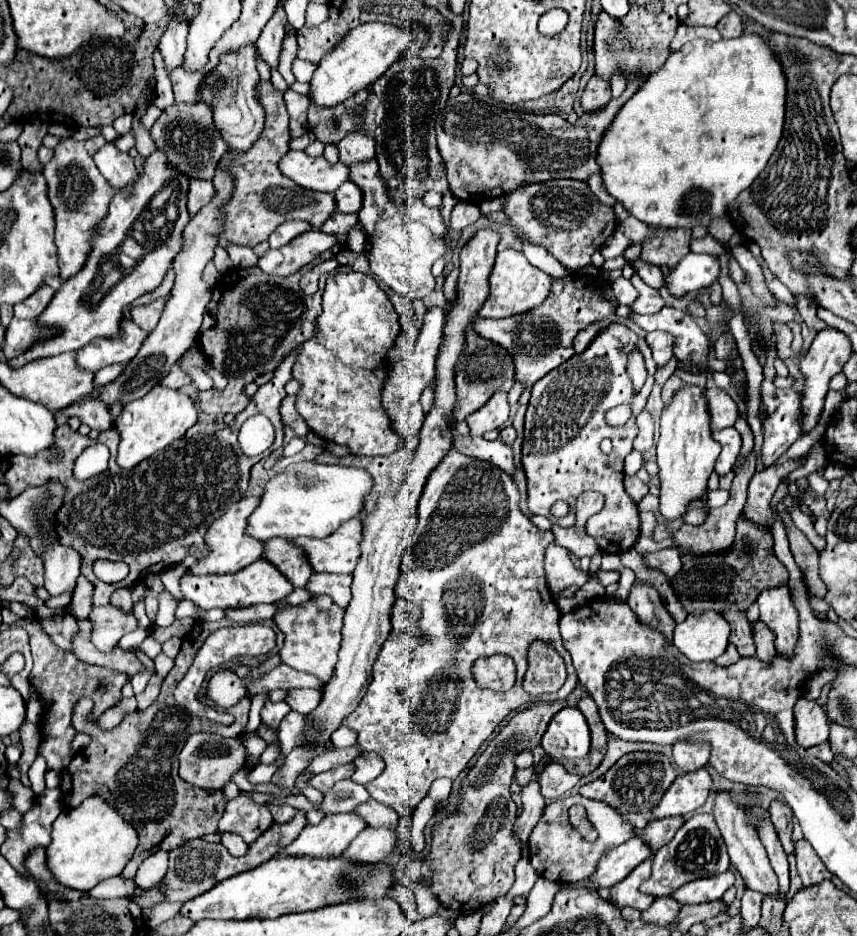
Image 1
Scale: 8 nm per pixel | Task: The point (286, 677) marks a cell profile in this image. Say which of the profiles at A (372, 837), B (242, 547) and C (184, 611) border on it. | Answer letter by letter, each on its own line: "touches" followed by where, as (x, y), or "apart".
A: apart
B: apart
C: apart

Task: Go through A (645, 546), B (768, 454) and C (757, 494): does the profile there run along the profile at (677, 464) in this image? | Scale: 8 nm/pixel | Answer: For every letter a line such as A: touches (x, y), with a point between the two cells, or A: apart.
A: apart
B: apart
C: apart

